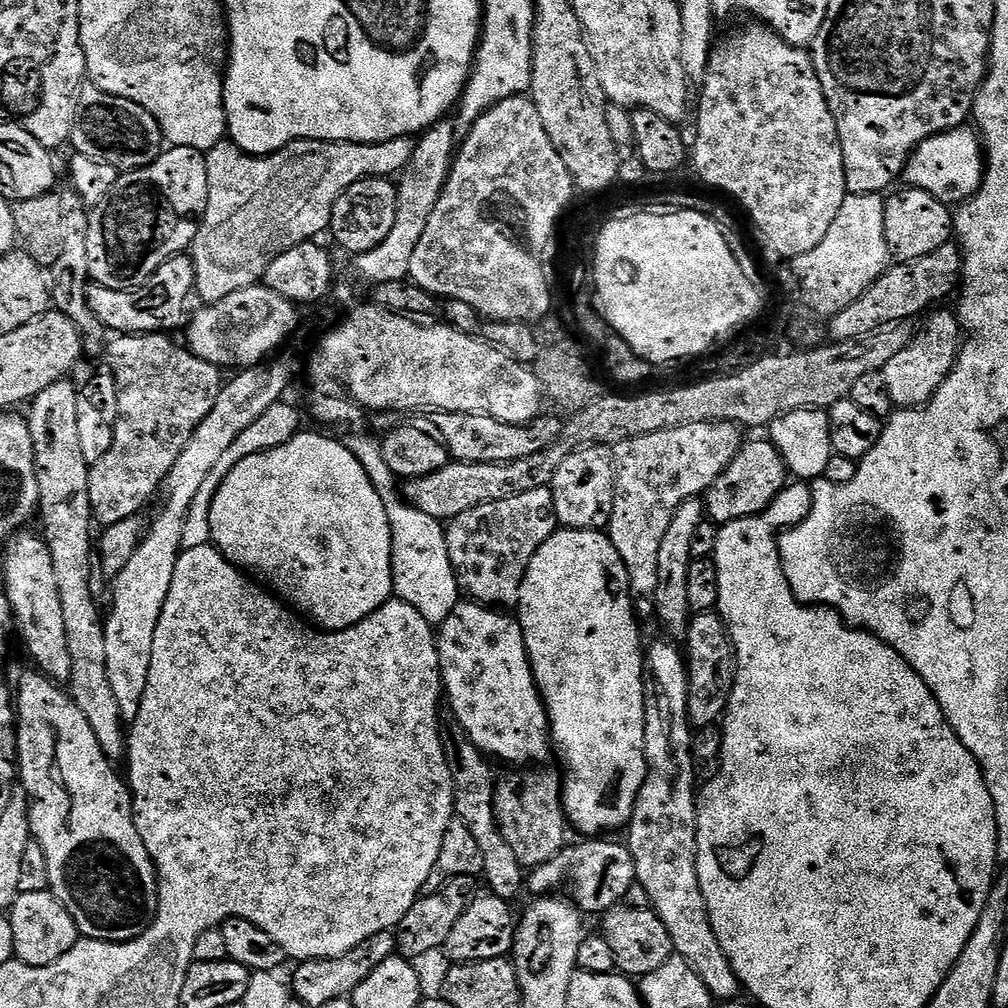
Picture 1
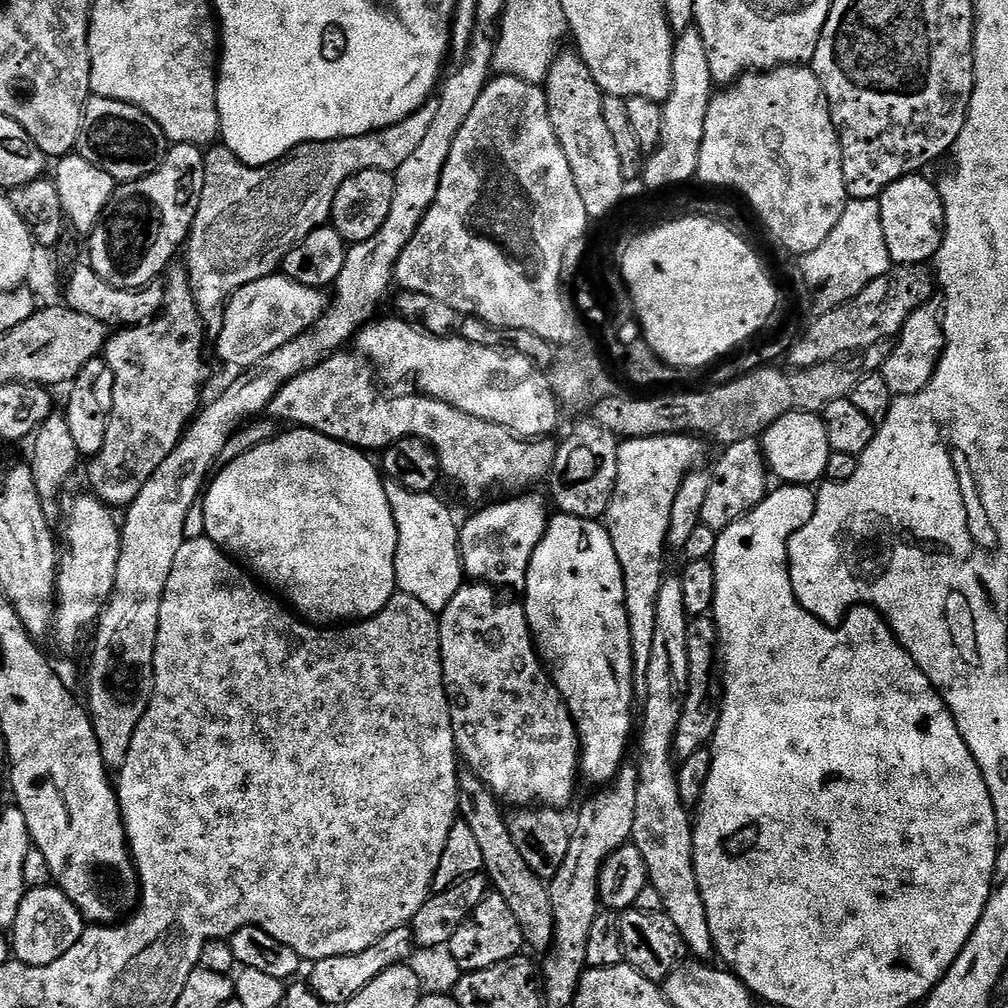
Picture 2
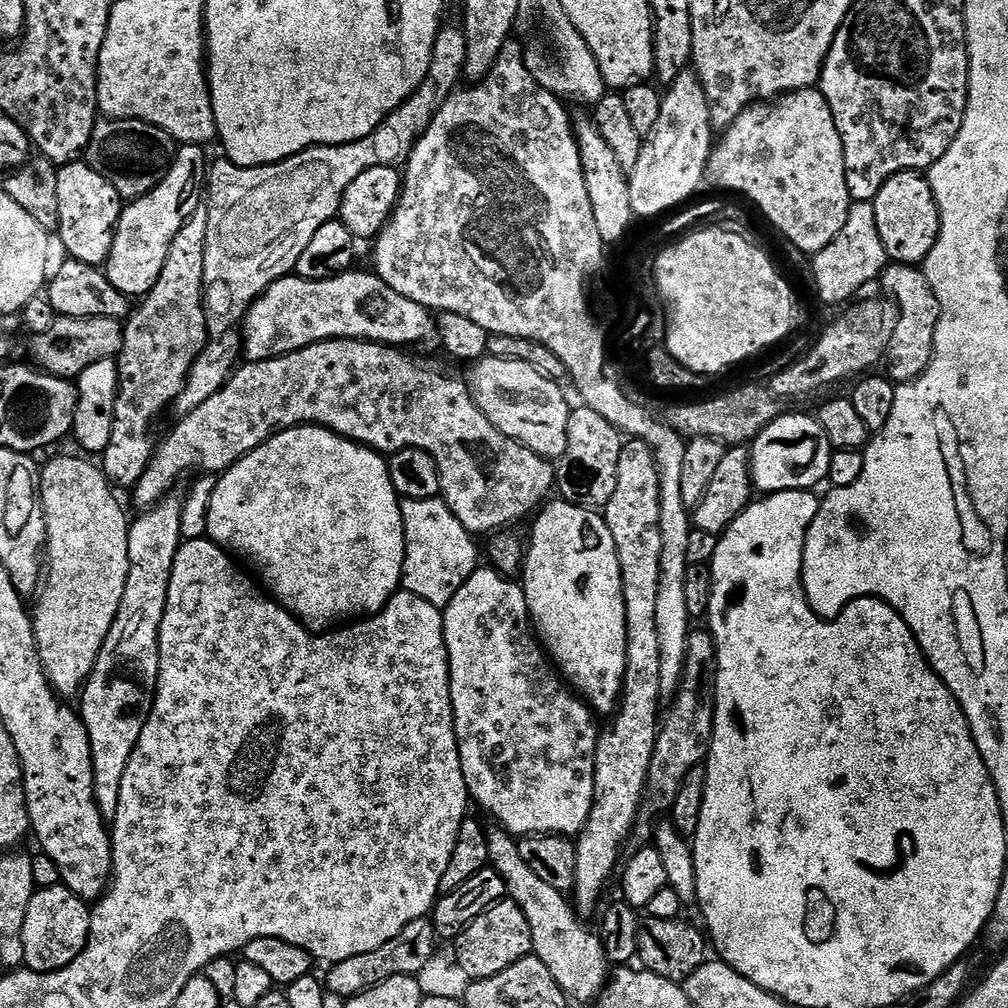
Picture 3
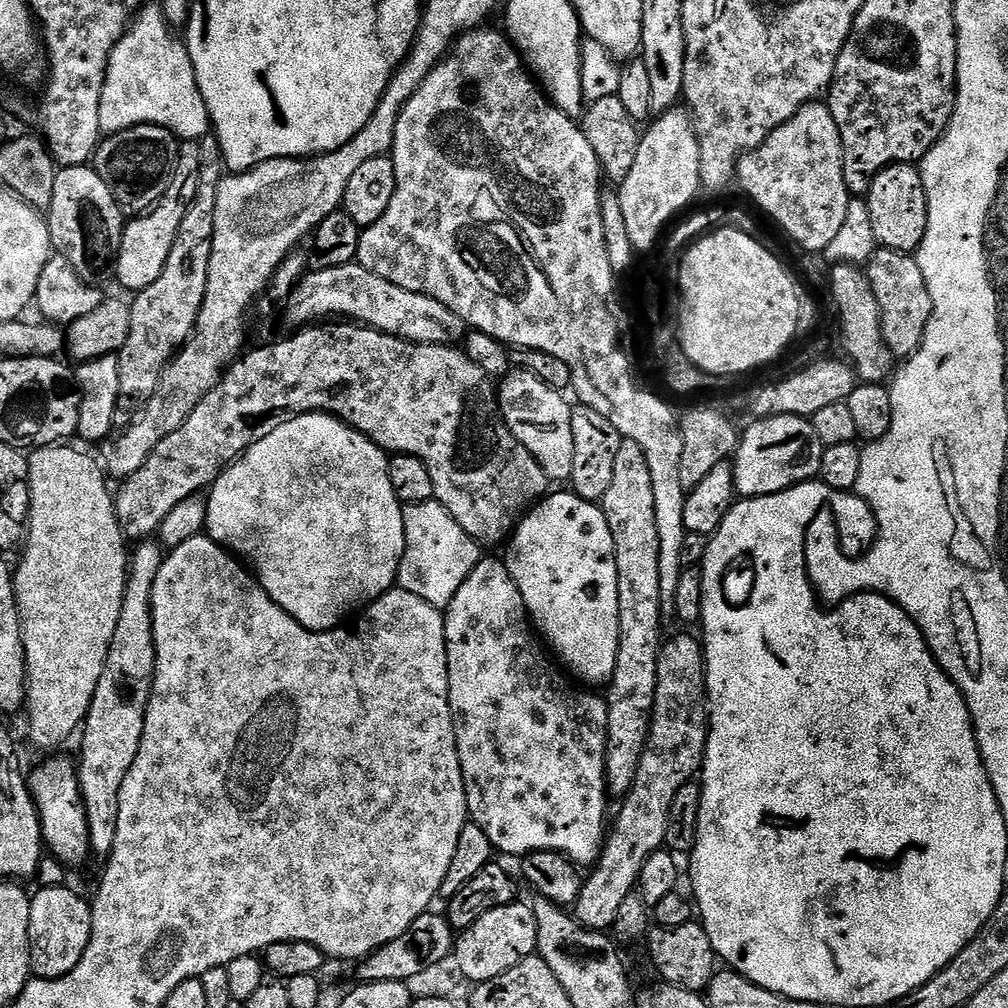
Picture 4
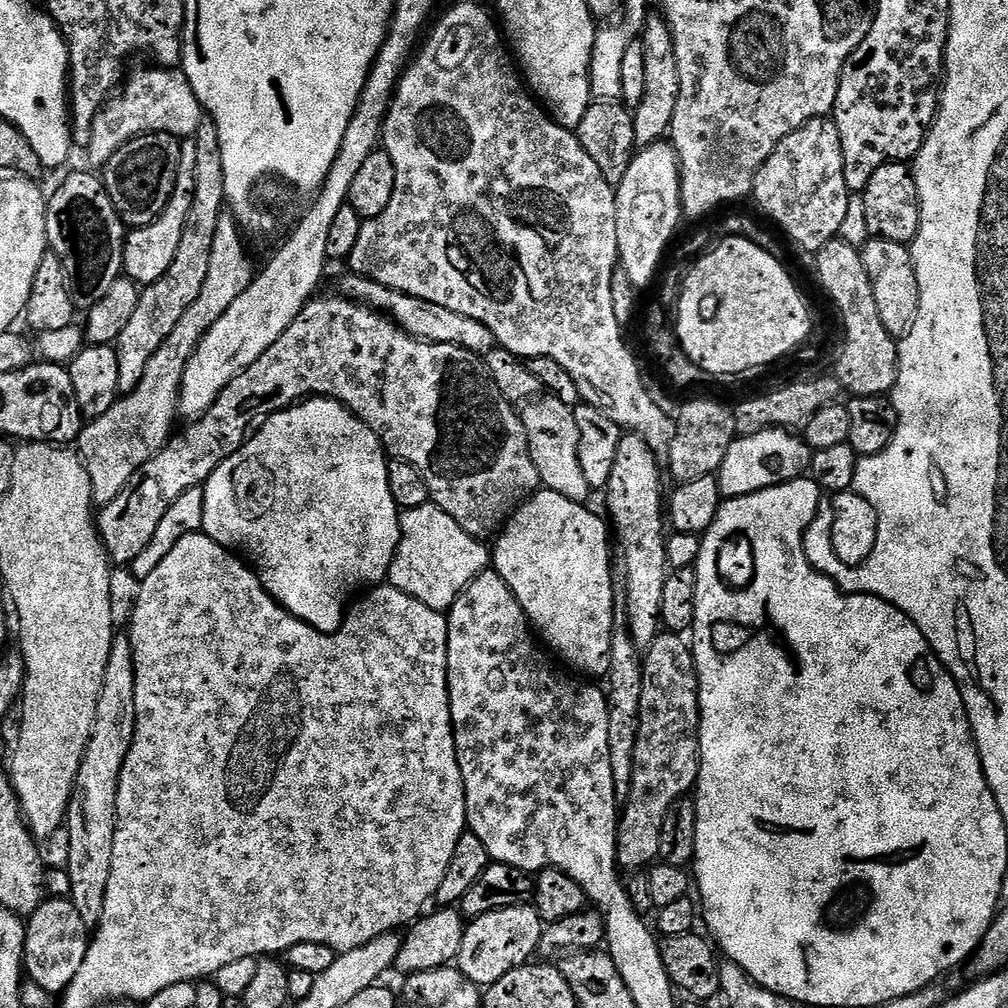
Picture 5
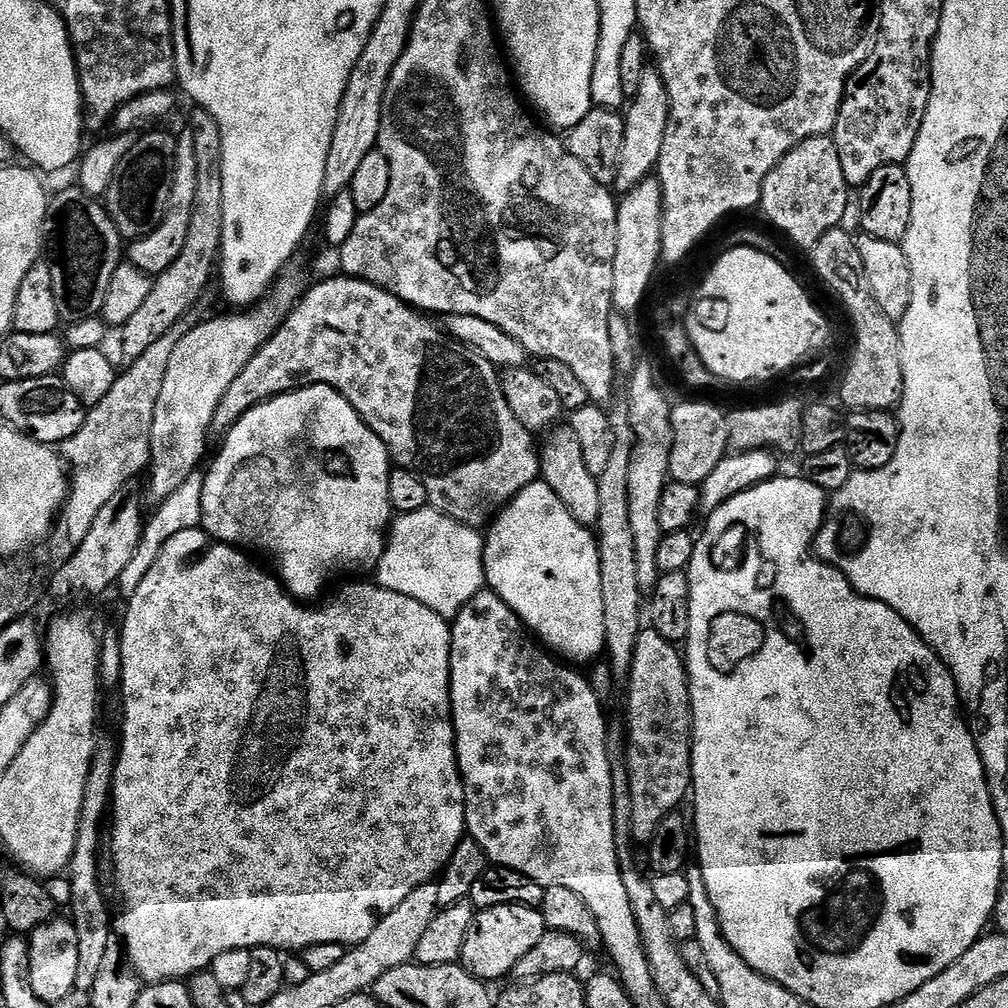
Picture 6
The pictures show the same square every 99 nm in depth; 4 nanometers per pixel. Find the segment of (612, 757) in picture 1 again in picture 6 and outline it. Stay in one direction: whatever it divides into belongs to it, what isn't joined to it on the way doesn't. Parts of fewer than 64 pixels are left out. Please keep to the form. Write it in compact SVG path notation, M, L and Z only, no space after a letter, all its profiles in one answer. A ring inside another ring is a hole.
M537 482L526 486L526 490L519 492L492 521L484 536L484 578L487 587L518 614L529 633L557 657L581 666L605 655L606 629L597 537L589 525L580 524L572 517L548 484Z

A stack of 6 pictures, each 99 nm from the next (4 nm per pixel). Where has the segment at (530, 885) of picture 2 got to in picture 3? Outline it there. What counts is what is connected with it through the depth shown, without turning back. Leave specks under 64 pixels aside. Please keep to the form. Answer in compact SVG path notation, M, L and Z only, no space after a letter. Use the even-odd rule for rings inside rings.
M499 826L493 829L493 832L489 831L486 836L488 863L502 878L507 899L513 900L520 907L530 926L532 952L542 962L542 966L550 970L550 974L569 1001L593 1003L607 984L610 972L599 935L593 931L587 932L579 924L581 921L574 913L573 905L566 899L565 893L554 890L554 886L549 886L547 882L542 882L542 878L537 878L534 870L530 870L530 866L522 862L522 854L518 854L517 837L509 835Z

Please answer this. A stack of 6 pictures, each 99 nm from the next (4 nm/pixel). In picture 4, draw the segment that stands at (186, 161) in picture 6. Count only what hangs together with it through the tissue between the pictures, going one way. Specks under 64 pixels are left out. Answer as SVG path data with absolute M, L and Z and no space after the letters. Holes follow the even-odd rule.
M190 163L175 169L172 181L166 190L166 194L160 199L160 203L151 212L132 218L125 223L124 233L120 238L118 251L114 256L116 264L116 280L129 294L135 294L146 290L162 274L166 266L166 258L172 249L174 238L180 229L182 218L187 214L188 208L196 197L196 173L197 169Z

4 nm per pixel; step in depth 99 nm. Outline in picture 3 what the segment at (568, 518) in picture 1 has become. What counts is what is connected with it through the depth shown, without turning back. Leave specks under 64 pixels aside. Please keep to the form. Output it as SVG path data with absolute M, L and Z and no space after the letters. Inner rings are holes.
M583 406L573 407L568 413L566 450L555 465L554 488L559 499L589 510L607 508L618 482L618 458L621 447L622 434L613 424L606 422L602 414Z

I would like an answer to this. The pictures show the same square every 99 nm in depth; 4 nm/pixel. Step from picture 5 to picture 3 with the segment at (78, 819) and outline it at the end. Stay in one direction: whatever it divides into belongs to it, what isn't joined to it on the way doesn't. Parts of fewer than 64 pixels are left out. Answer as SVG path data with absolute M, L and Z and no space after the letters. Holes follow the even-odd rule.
M169 494L151 508L141 511L137 520L135 517L131 521L126 590L110 626L110 634L106 634L106 642L102 642L94 670L88 675L79 697L78 715L88 732L92 751L96 807L106 820L115 819L122 776L152 710L160 669L160 627L166 608L168 575L182 543L183 513L184 500L176 494Z

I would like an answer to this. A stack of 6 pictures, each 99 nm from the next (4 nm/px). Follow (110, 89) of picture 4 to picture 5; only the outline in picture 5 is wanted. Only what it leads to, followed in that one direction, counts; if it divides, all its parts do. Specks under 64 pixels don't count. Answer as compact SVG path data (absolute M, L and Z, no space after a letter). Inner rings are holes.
M151 67L140 68L137 72L129 71L122 87L94 118L94 130L86 149L93 169L103 169L104 164L114 158L114 150L118 150L135 136L165 132L177 138L195 137L199 122L206 113L200 107L190 82L183 71L176 68Z

